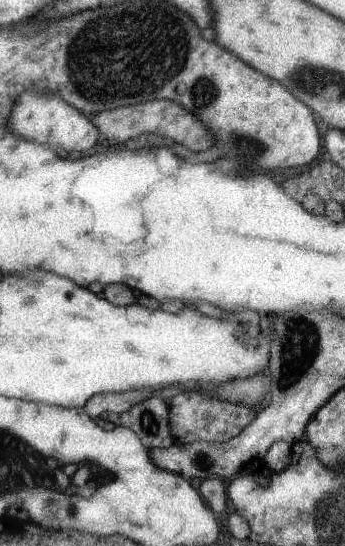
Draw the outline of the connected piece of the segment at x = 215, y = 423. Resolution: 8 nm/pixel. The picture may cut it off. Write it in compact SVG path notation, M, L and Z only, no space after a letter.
M186 389L183 392L174 392L168 403L168 413L170 413L168 429L172 436L172 443L184 445L195 441L228 441L255 419L257 410L246 407L246 405L214 399L202 391L197 391L197 389Z

